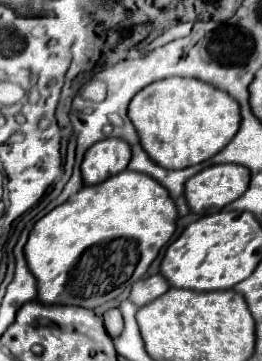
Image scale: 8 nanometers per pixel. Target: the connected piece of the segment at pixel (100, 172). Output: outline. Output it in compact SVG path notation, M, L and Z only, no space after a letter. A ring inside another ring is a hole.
M106 137L90 147L82 161L82 179L84 185L102 183L106 177L112 177L124 171L130 163L130 145L124 139Z

